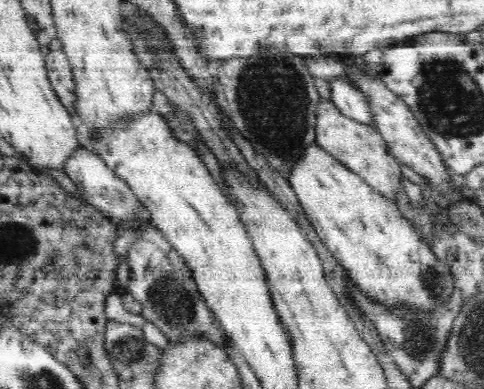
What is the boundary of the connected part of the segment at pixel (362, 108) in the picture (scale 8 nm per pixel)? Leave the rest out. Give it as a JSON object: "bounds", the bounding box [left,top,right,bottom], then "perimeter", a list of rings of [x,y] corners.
{"bounds":[330,81,374,125],"perimeter":[[[335,81],[330,84],[333,91],[331,101],[344,116],[368,125],[374,123],[370,103],[366,101],[365,94],[348,81]]]}

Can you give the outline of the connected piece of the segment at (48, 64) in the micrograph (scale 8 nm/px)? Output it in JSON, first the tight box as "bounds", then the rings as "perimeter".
{"bounds":[45,37,76,116],"perimeter":[[[58,37],[49,42],[49,51],[45,56],[45,67],[56,97],[70,111],[70,115],[74,116],[76,102],[74,86],[76,85],[74,85],[71,64],[68,62],[68,57]]]}

